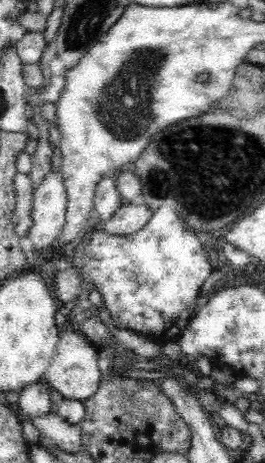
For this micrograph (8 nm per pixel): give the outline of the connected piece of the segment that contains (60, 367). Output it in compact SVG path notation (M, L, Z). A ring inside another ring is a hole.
M71 330L61 332L50 367L44 376L44 382L50 389L56 389L64 399L88 400L98 389L101 376L98 359L101 351L92 345L84 335Z

